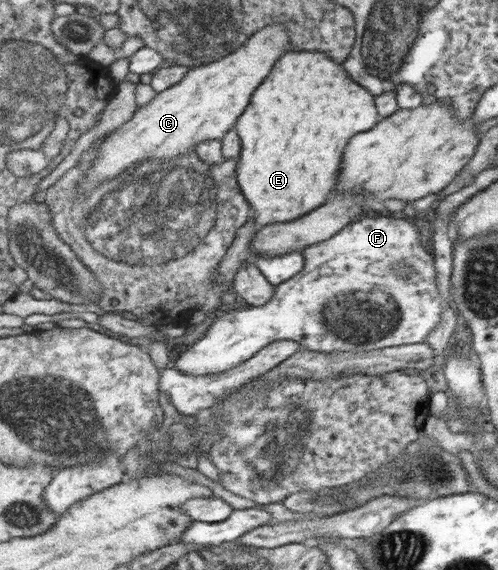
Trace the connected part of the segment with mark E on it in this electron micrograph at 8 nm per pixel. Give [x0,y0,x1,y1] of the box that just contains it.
[234,51,379,228]

